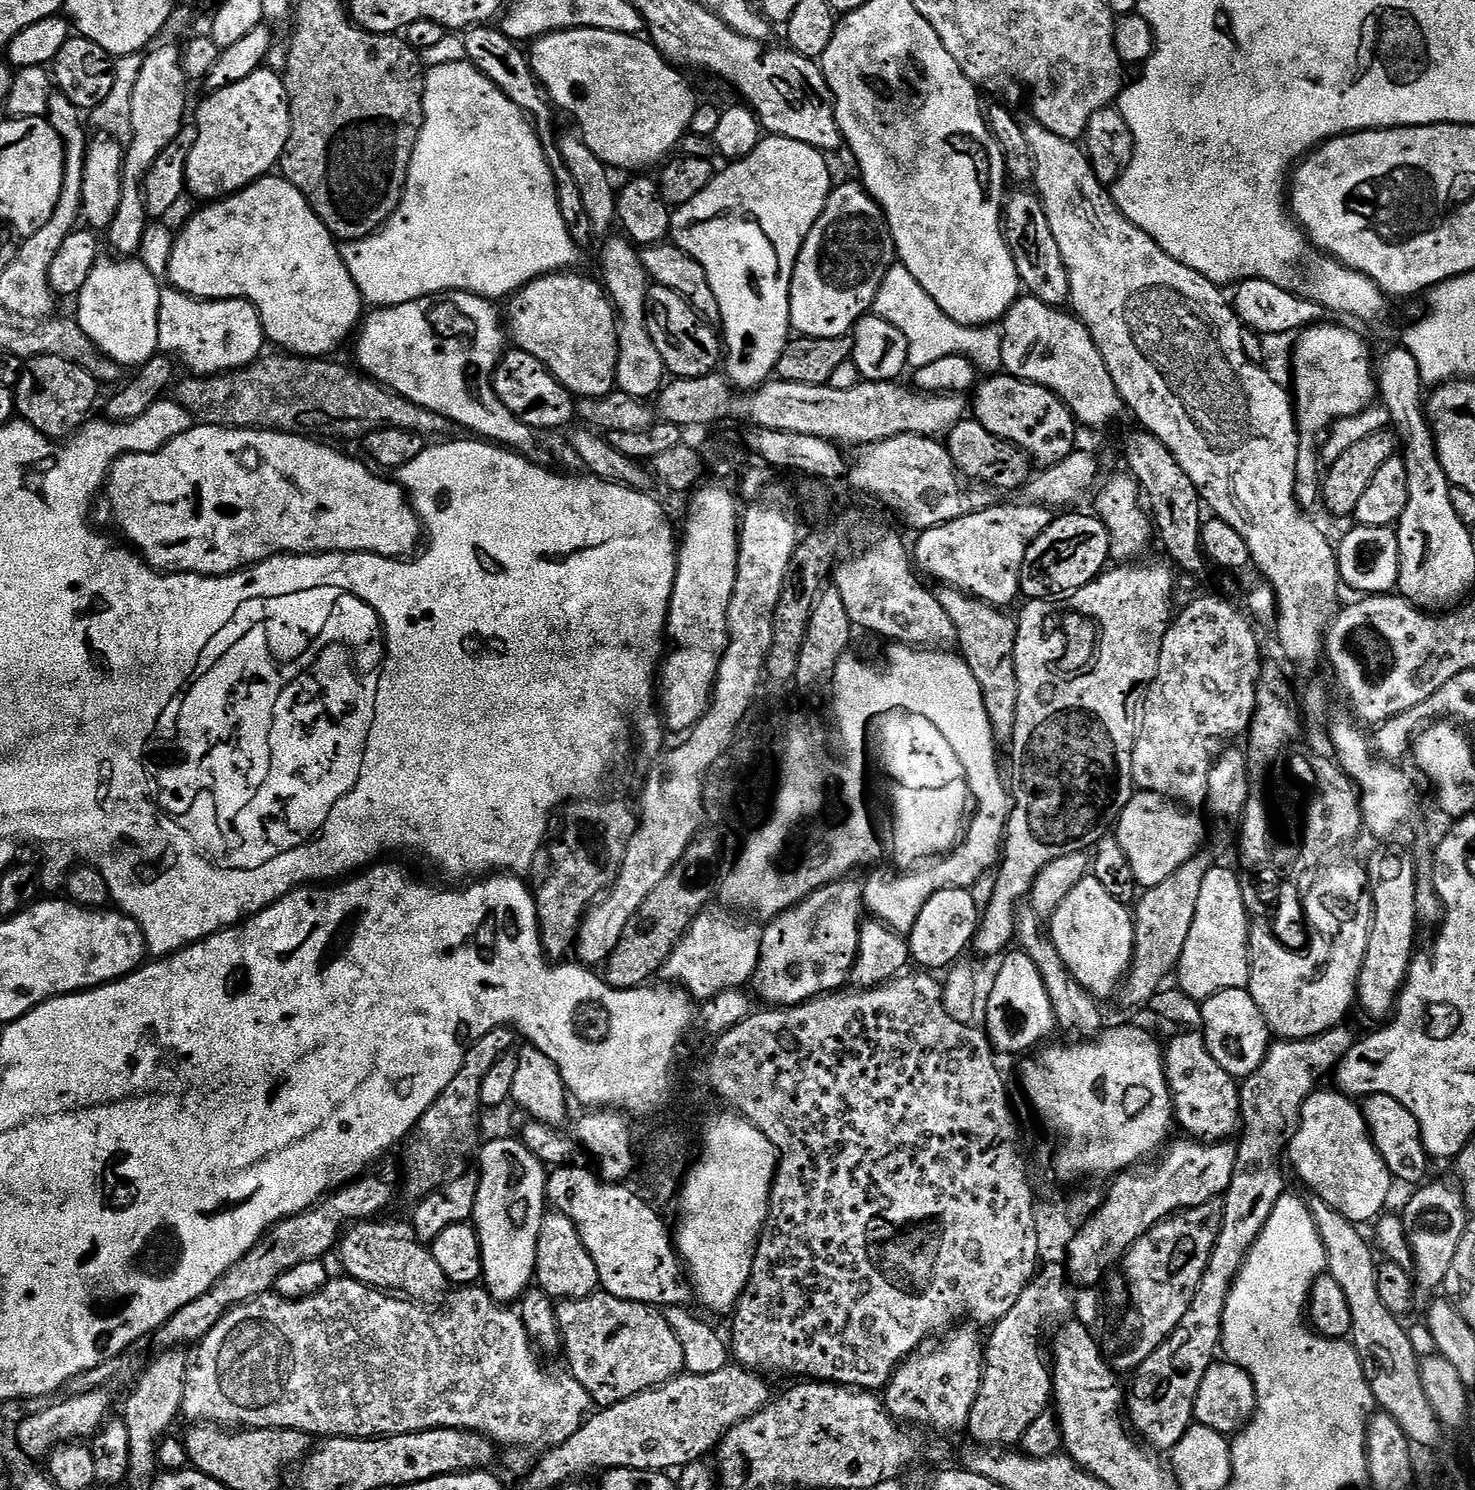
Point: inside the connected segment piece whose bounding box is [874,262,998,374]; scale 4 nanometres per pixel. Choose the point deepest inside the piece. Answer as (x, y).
(931, 334)

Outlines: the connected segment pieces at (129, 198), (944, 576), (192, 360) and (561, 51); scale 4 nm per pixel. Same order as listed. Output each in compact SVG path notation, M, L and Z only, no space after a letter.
M155 48L143 57L142 74L138 74L138 86L134 86L134 98L130 102L132 141L127 144L123 153L121 205L118 206L112 224L106 229L108 244L116 251L112 252L124 258L132 258L139 253L142 234L150 223L146 196L142 191L144 178L150 166L154 166L158 154L162 154L162 150L166 150L166 146L170 146L170 142L178 138L180 129L186 124L184 111L188 108L188 96L184 93L186 81L180 66L181 49Z
M1000 502L995 508L987 508L978 514L963 516L919 533L915 537L917 539L916 552L914 548L915 567L925 577L928 575L932 580L941 580L939 582L941 585L956 588L959 592L974 596L978 600L985 600L988 604L1005 606L1004 604L1014 603L1016 596L1021 595L1020 567L1026 558L1026 550L1032 545L1034 538L1038 538L1038 534L1042 534L1054 519L1053 513L1039 504L1019 503Z
M171 286L161 287L160 292L159 351L179 363L181 360L191 375L220 376L224 372L237 372L253 364L265 351L264 327L258 310L249 300L201 300Z
M589 28L551 32L531 41L530 63L532 73L549 101L572 116L573 122L580 127L580 139L609 169L648 170L651 164L659 165L677 151L682 137L690 132L698 99L680 77L683 76L681 69L673 68L651 42L639 35L627 36L621 32Z

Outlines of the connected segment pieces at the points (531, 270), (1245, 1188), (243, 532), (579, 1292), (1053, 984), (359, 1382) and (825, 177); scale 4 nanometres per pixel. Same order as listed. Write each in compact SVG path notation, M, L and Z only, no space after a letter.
M446 34L437 45L430 46L418 55L421 65L427 69L423 77L422 93L424 125L420 128L420 137L408 167L408 182L404 185L404 196L383 228L362 240L349 240L342 248L344 265L346 270L350 270L350 278L354 278L361 297L367 303L369 300L376 308L393 308L399 304L420 300L423 296L438 296L445 292L472 292L485 298L497 298L496 296L508 298L539 276L555 274L576 266L572 264L579 262L582 248L574 242L574 238L570 238L570 230L566 230L566 222L562 222L562 214L558 210L556 183L532 121L525 116L521 108L510 102L510 98L506 98L506 94L502 94L502 90L498 90L498 86L494 86L494 82L490 82L490 78L486 78L473 64L468 63L465 44L459 35Z
M1344 1027L1331 1028L1309 1040L1277 1039L1269 1043L1268 1053L1254 1074L1243 1077L1240 1084L1242 1131L1238 1136L1234 1178L1230 1178L1230 1186L1222 1197L1224 1217L1216 1232L1210 1262L1190 1302L1190 1310L1186 1310L1174 1334L1131 1373L1132 1385L1126 1388L1127 1423L1149 1449L1157 1448L1152 1449L1157 1453L1171 1453L1172 1448L1178 1446L1178 1438L1194 1423L1198 1386L1202 1386L1202 1378L1206 1378L1206 1370L1217 1359L1221 1347L1220 1326L1232 1281L1274 1206L1286 1192L1280 1178L1280 1156L1282 1160L1282 1153L1292 1139L1294 1121L1299 1117L1304 1099L1317 1087L1316 1076L1335 1069L1353 1046L1354 1035Z
M197 423L178 438L164 441L154 452L135 452L121 456L112 464L106 481L106 496L112 503L116 524L127 543L149 564L165 574L195 574L198 576L230 576L253 564L261 564L271 556L319 556L321 552L369 552L387 560L408 558L416 547L422 544L422 525L416 516L405 491L399 483L383 480L363 459L351 460L332 448L327 448L316 438L293 436L291 432L265 432L258 428L219 428Z
M552 1210L545 1215L537 1244L535 1283L553 1301L586 1298L600 1288L600 1279L588 1251L580 1242L576 1227Z
M1024 910L1016 917L1015 943L1019 951L1025 952L1038 966L1038 974L1042 974L1042 982L1050 994L1052 1009L1056 1015L1056 1023L1059 1031L1069 1032L1072 1038L1095 1038L1102 1031L1100 1024L1100 1008L1097 1001L1085 992L1084 988L1072 977L1068 967L1062 962L1062 956L1058 954L1051 935L1040 929L1041 917L1031 910Z
M349 1278L329 1279L328 1283L320 1289L319 1292L314 1293L313 1296L307 1296L301 1300L284 1300L281 1296L275 1294L265 1294L254 1298L250 1302L240 1304L236 1308L231 1308L227 1314L222 1318L216 1326L210 1330L210 1334L206 1334L198 1341L198 1343L191 1349L190 1355L187 1357L188 1369L185 1372L185 1396L181 1402L181 1413L183 1419L188 1419L200 1426L219 1426L224 1430L247 1430L249 1428L285 1428L286 1430L298 1430L299 1432L306 1432L313 1438L327 1438L330 1436L357 1436L363 1440L369 1438L379 1438L382 1436L397 1436L398 1434L410 1434L411 1432L429 1432L435 1428L458 1428L461 1432L472 1432L479 1436L486 1436L492 1441L493 1445L504 1448L521 1448L524 1452L536 1452L535 1454L543 1454L549 1448L556 1448L562 1442L566 1442L573 1436L584 1423L586 1417L590 1412L590 1401L586 1390L582 1390L582 1386L578 1386L578 1382L573 1378L571 1372L561 1370L561 1372L551 1372L550 1369L544 1368L544 1364L539 1360L537 1349L534 1347L531 1340L528 1339L523 1322L520 1320L519 1311L513 1310L511 1307L505 1306L503 1303L497 1303L493 1299L491 1293L488 1292L484 1286L464 1286L456 1292L447 1297L446 1303L439 1310L425 1310L421 1305L412 1303L407 1298L401 1298L396 1294L389 1294L387 1291L380 1291L377 1288L370 1288L360 1281Z
M768 136L761 139L760 144L749 156L744 156L741 160L729 163L724 166L728 168L722 169L721 172L719 169L713 175L712 181L706 186L706 190L702 190L702 194L698 194L698 198L690 198L690 202L686 202L681 208L677 208L672 212L671 243L681 248L686 254L690 254L690 258L694 258L698 262L698 266L702 266L702 270L706 270L710 290L714 290L714 298L718 298L719 323L724 324L724 332L722 328L722 348L726 353L722 360L722 372L728 383L737 390L751 390L768 383L769 380L773 379L778 366L779 351L768 352L768 324L774 323L775 320L783 321L788 315L788 282L792 279L792 271L800 253L800 245L804 243L804 239L810 234L814 222L818 222L818 214L822 214L822 210L828 201L828 195L832 193L834 179L832 180L832 172L828 169L828 164L824 160L827 160L825 153L820 152L817 148L811 148L802 142L794 142L790 138Z

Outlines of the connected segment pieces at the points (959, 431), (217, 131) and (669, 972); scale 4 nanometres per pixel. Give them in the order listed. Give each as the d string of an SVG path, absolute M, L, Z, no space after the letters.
M975 418L959 420L946 433L946 447L957 473L980 486L991 486L1001 493L1016 493L1023 489L1033 475L1034 466L1027 453L1018 446L990 434Z
M265 66L250 74L250 78L242 78L242 82L234 82L205 97L196 112L196 141L188 152L184 182L189 193L193 192L198 199L204 200L200 202L215 202L241 192L246 185L269 175L279 165L290 138L292 119L281 73L272 72Z
M708 915L697 916L662 969L662 976L668 979L665 981L675 982L700 1002L711 1001L719 992L743 989L756 972L756 962L760 957L760 942L755 931L752 933L728 916Z

